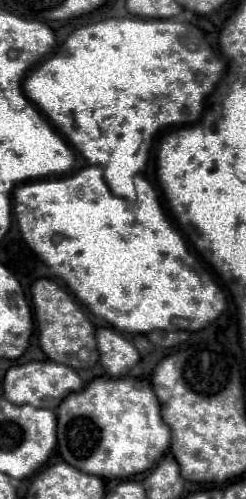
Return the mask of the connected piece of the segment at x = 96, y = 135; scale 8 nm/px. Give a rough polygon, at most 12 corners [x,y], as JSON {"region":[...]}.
{"region":[[105,19],[21,91],[135,201],[226,72],[201,29]]}

